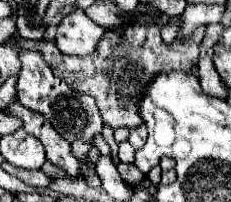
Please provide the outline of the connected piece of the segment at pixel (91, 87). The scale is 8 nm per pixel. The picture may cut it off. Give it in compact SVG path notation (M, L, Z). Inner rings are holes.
M128 18L122 26L106 30L106 36L100 40L98 48L92 56L76 58L62 54L52 40L32 41L20 38L17 46L28 50L42 52L44 60L50 64L54 76L64 78L66 84L72 82L72 88L84 94L90 94L96 100L96 106L102 114L102 120L112 128L128 126L134 128L142 124L138 120L138 92L142 92L142 84L154 76L154 72L172 72L184 70L190 72L192 64L198 60L198 44L202 42L206 28L198 28L188 40L174 40L172 44L162 42L160 30L154 26L136 24L134 18Z

